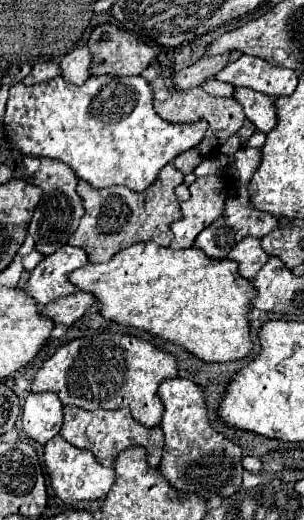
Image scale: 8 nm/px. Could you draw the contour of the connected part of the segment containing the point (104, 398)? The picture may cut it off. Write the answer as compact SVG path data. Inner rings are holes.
M95 334L89 338L71 340L69 344L57 348L57 352L39 368L33 378L33 392L55 392L63 406L77 406L83 410L113 410L121 406L131 408L131 416L145 428L153 428L161 422L161 400L157 400L157 388L163 380L177 376L175 358L167 352L157 350L147 338L137 338L131 334Z

